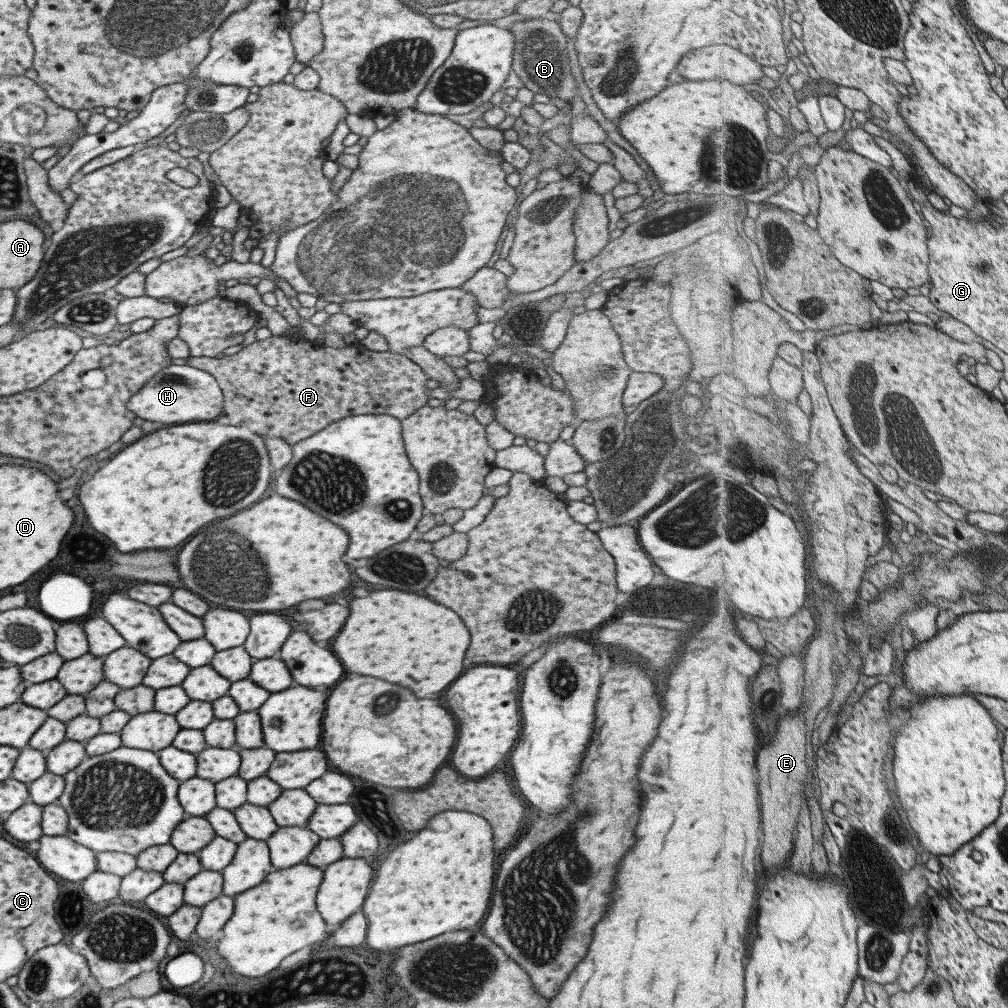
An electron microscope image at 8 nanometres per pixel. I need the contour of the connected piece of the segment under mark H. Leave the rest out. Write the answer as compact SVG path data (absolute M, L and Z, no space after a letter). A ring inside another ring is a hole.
M168 365L151 376L127 402L128 410L136 417L160 422L160 424L184 424L184 422L208 422L223 412L223 392L210 373L198 367Z

